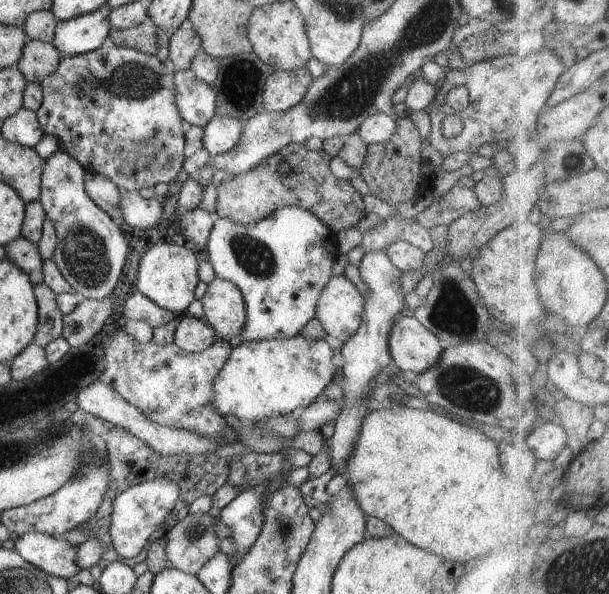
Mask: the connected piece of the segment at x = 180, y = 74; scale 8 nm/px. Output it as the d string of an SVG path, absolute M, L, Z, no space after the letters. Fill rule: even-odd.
M192 69L175 71L174 86L180 118L191 126L206 126L215 115L216 92L208 86L208 82L200 80Z

